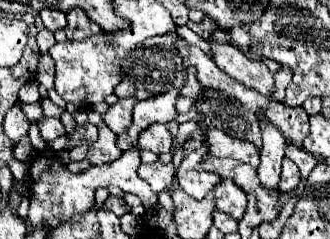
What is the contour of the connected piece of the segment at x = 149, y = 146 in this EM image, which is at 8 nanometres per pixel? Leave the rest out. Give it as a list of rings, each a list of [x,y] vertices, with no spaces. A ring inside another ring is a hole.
[[[153,124],[145,132],[141,132],[137,148],[139,150],[151,150],[155,154],[163,154],[163,152],[169,152],[171,142],[173,142],[173,138],[167,130],[167,124]]]

